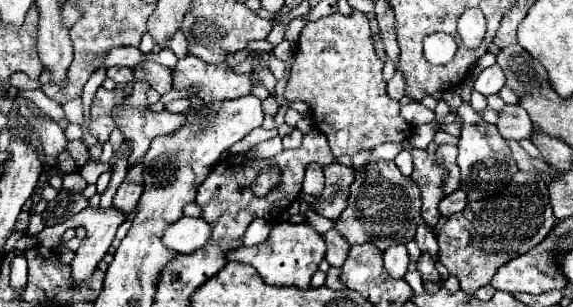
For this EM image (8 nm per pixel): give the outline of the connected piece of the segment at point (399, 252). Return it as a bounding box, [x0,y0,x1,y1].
[384,242,408,278]

